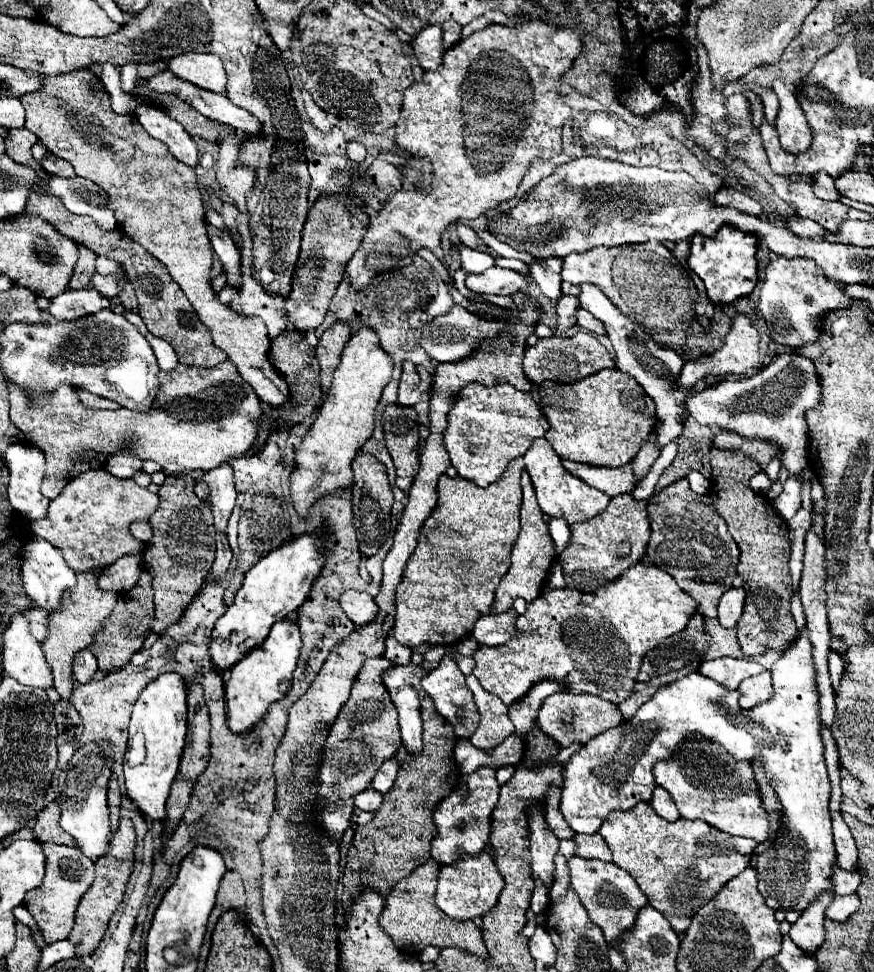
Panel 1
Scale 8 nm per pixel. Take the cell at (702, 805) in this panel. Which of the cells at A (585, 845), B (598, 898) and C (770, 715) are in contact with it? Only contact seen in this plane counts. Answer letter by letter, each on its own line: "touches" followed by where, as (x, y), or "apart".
A: apart
B: apart
C: touches (684, 739)

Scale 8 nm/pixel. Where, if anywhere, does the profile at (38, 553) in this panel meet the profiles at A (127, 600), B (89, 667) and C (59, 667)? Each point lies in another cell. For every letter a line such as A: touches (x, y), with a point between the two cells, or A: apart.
A: apart
B: apart
C: touches (58, 605)

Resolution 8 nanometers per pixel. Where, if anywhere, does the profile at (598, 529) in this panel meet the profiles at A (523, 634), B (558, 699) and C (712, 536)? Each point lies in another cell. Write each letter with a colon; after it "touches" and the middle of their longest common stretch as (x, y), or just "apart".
A: touches (603, 582)
B: apart
C: touches (649, 527)

